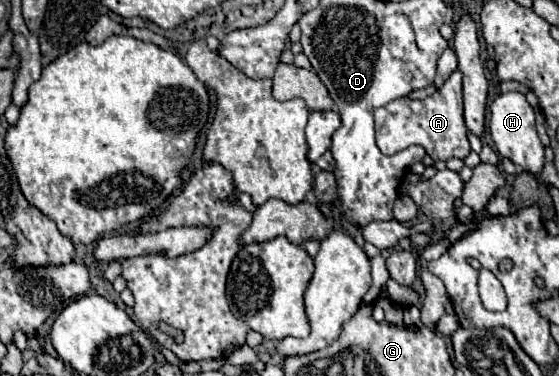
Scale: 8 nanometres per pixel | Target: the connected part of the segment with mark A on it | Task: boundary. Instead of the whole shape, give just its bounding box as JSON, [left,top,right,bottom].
[376,71,470,161]

